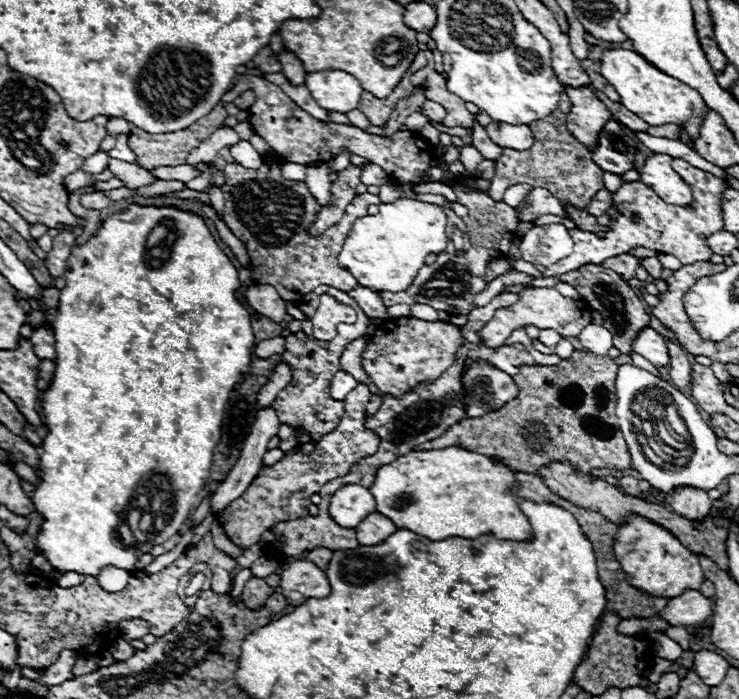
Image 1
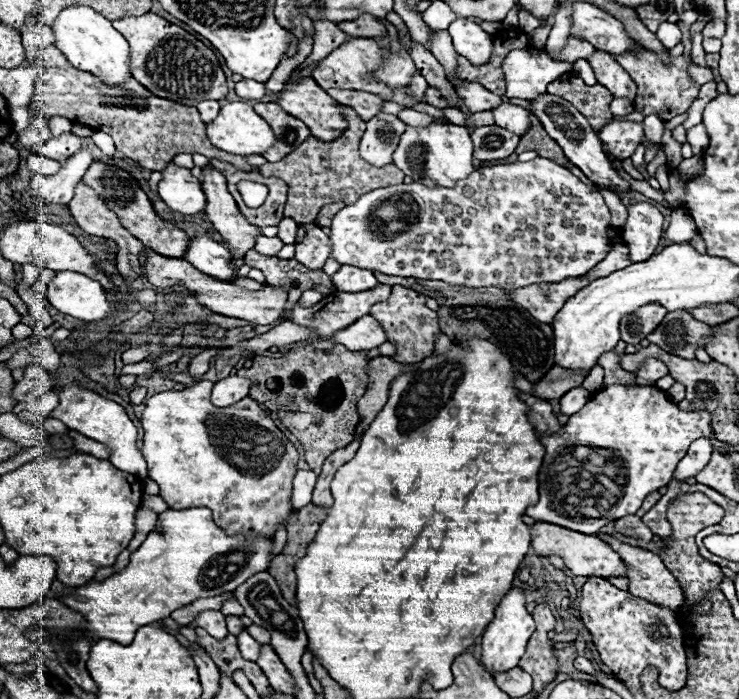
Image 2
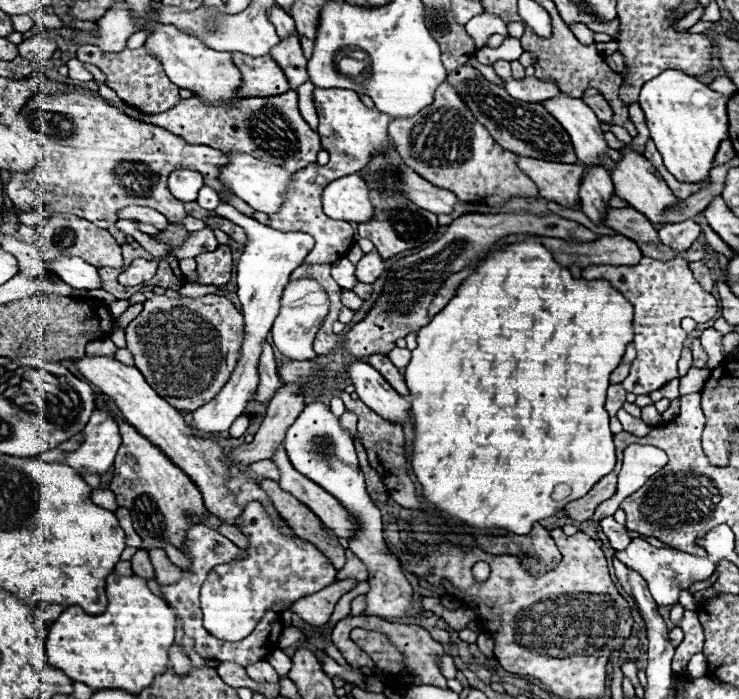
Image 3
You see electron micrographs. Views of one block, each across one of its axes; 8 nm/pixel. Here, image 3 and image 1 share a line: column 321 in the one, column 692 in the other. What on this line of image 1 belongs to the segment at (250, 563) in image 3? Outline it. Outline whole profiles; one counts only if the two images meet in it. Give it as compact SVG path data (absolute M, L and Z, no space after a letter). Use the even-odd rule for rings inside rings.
M634 514L626 520L626 524L618 526L612 550L614 558L620 564L620 570L626 574L628 584L642 592L648 592L650 596L676 598L684 590L698 590L704 582L704 572L700 568L698 556L682 546L682 542L672 532L648 518Z

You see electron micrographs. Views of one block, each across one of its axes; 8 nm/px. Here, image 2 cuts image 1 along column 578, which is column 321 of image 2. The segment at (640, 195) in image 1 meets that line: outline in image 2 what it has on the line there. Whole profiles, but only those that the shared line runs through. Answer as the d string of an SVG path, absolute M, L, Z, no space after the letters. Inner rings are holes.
M302 224L296 236L296 260L308 268L322 268L332 246L328 236L316 224Z

